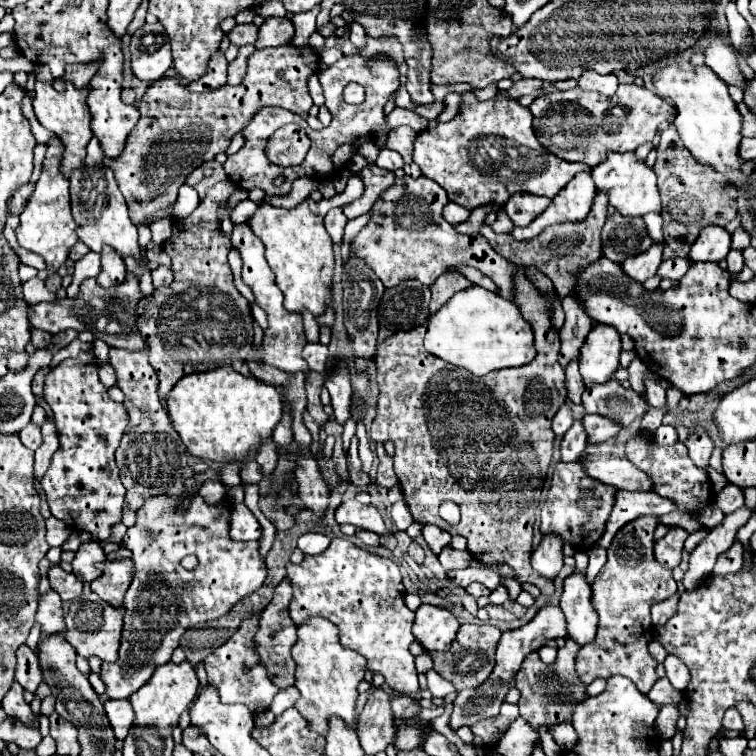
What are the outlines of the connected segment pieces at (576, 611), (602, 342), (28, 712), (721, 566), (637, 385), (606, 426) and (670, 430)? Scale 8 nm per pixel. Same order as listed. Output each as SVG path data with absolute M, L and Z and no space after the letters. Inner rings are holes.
M575 569L565 577L561 609L567 619L567 633L579 645L593 641L597 629L597 611L591 605L591 585L585 579L585 571Z
M593 323L579 357L579 369L585 383L603 383L619 369L621 335L611 325Z
M13 683L13 689L5 695L3 709L11 719L17 719L29 727L39 727L39 715L35 715L31 705L25 701L23 687L19 683Z
M735 541L735 543L733 543L733 547L731 547L727 553L719 555L717 565L715 565L713 573L715 573L715 575L729 575L729 573L737 573L737 571L741 569L741 565L743 565L743 551L741 551L741 549L743 549L743 547Z
M635 359L635 361L627 367L627 371L629 371L629 383L633 383L633 391L635 391L635 393L643 393L643 377L645 377L645 373L647 373L645 363L639 361L639 359Z
M585 415L583 425L589 435L589 443L607 441L621 431L621 427L615 421L609 421L607 417L601 417L601 415Z
M659 425L655 431L655 441L659 445L673 445L677 443L677 431L673 425Z

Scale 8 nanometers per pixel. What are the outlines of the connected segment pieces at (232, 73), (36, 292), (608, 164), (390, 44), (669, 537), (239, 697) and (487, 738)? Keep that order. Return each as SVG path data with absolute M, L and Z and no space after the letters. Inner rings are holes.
M245 45L239 49L239 57L229 65L229 79L227 79L229 85L239 85L243 81L245 71L247 71L247 59L253 51L255 51L253 45Z
M33 277L27 283L23 283L23 295L25 295L25 301L29 305L37 305L41 301L55 301L57 299L57 295L51 293L39 277Z
M609 153L601 165L597 165L593 171L593 181L597 189L607 189L609 203L617 207L617 211L625 217L643 217L649 211L661 211L661 197L655 183L655 173L651 167L647 167L645 161L639 161L635 153Z
M367 37L367 47L361 49L363 57L371 57L375 53L383 53L383 49L397 49L397 41L395 39L371 39Z
M671 525L667 535L655 541L655 559L665 565L667 569L673 569L681 563L681 554L684 549L685 539L689 533L677 525Z
M251 615L247 621L243 621L241 629L219 649L215 649L209 657L205 657L203 665L209 677L209 683L219 691L221 703L243 703L249 707L251 713L263 713L269 709L273 697L279 693L279 689L269 681L265 667L259 665L257 653L253 647L253 635L257 631L259 615ZM243 665L249 665L249 671L243 671Z
M503 703L501 705L501 713L493 719L485 719L479 721L477 725L471 725L473 735L479 735L483 739L483 745L487 747L495 747L497 741L501 739L501 735L509 729L509 725L519 717L519 709L517 705L511 703Z

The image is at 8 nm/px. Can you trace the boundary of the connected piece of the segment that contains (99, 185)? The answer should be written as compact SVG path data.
M93 137L87 145L87 157L83 161L83 167L71 175L71 209L73 209L73 217L79 225L77 235L95 253L99 253L101 245L107 243L121 257L133 255L139 259L141 251L139 251L139 243L137 243L137 227L133 225L133 221L129 221L125 197L121 195L121 191L117 187L113 171L105 169L103 157L105 157L105 153L99 145L99 139Z

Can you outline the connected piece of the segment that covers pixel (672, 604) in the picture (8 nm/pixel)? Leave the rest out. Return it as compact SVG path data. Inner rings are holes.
M675 593L673 597L657 603L651 607L651 615L653 615L653 625L659 627L659 625L665 625L669 621L669 617L673 617L673 613L677 611L677 599L679 599L679 593Z

